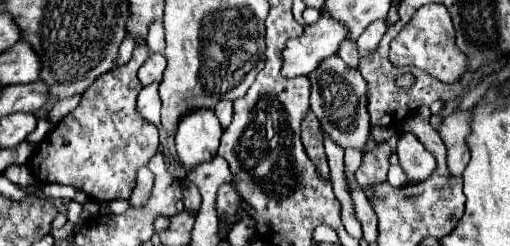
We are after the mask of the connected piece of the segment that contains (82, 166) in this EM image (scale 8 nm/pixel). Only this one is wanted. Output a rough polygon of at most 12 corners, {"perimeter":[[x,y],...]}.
{"perimeter":[[148,47],[36,147],[38,181],[128,199],[160,135],[136,107]]}

